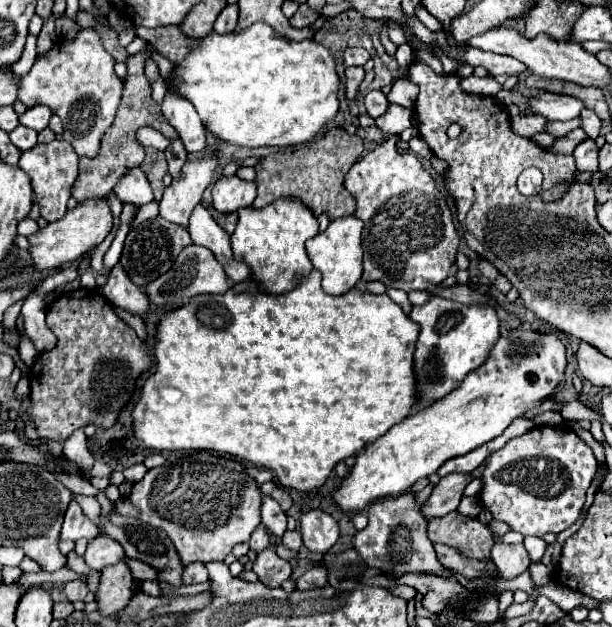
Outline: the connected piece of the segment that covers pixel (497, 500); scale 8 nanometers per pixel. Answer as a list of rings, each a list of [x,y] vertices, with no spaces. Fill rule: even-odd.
[[[534,427],[492,453],[482,473],[484,491],[480,499],[496,521],[508,523],[522,535],[542,537],[546,533],[560,533],[578,519],[594,475],[594,453],[574,431]]]

